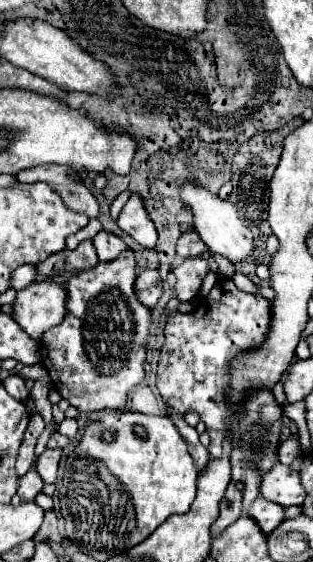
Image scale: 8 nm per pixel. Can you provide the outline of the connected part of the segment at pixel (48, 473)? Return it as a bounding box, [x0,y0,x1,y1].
[38,449,62,483]

